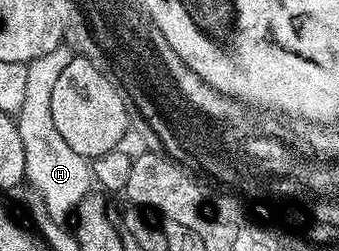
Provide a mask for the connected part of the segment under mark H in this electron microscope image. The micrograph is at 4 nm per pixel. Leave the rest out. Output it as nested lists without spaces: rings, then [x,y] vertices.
[[[59,47],[26,65],[28,84],[24,94],[24,107],[16,115],[20,143],[24,143],[25,180],[28,185],[30,181],[30,189],[35,194],[43,197],[46,208],[55,219],[66,219],[69,213],[71,216],[92,189],[91,162],[76,155],[76,151],[72,151],[72,147],[64,143],[60,131],[56,131],[55,121],[52,120],[52,91],[56,78],[62,74],[64,67],[68,67],[71,56],[71,50]]]

